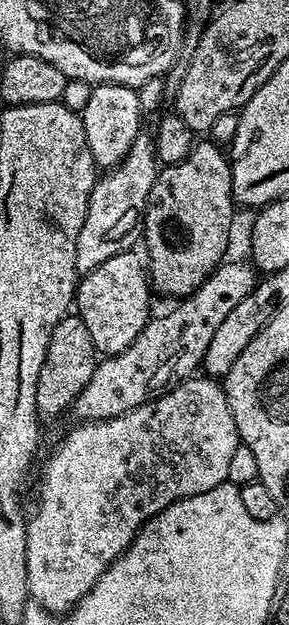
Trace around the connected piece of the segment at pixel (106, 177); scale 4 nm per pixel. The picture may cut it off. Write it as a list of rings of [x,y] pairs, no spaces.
[[[140,131],[133,140],[129,155],[111,170],[101,174],[94,182],[89,195],[89,207],[84,226],[77,239],[77,269],[85,275],[116,254],[129,252],[141,238],[142,219],[147,199],[160,172],[155,155],[154,137],[151,132]]]

